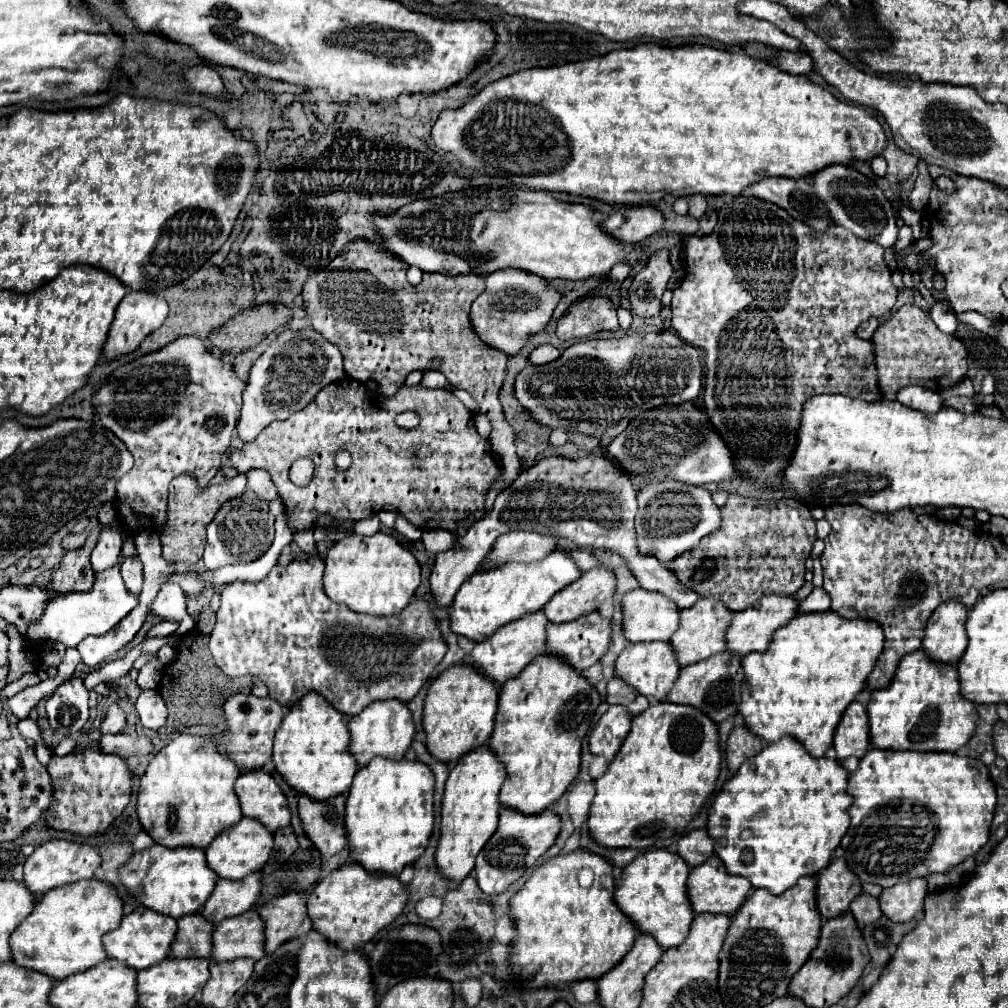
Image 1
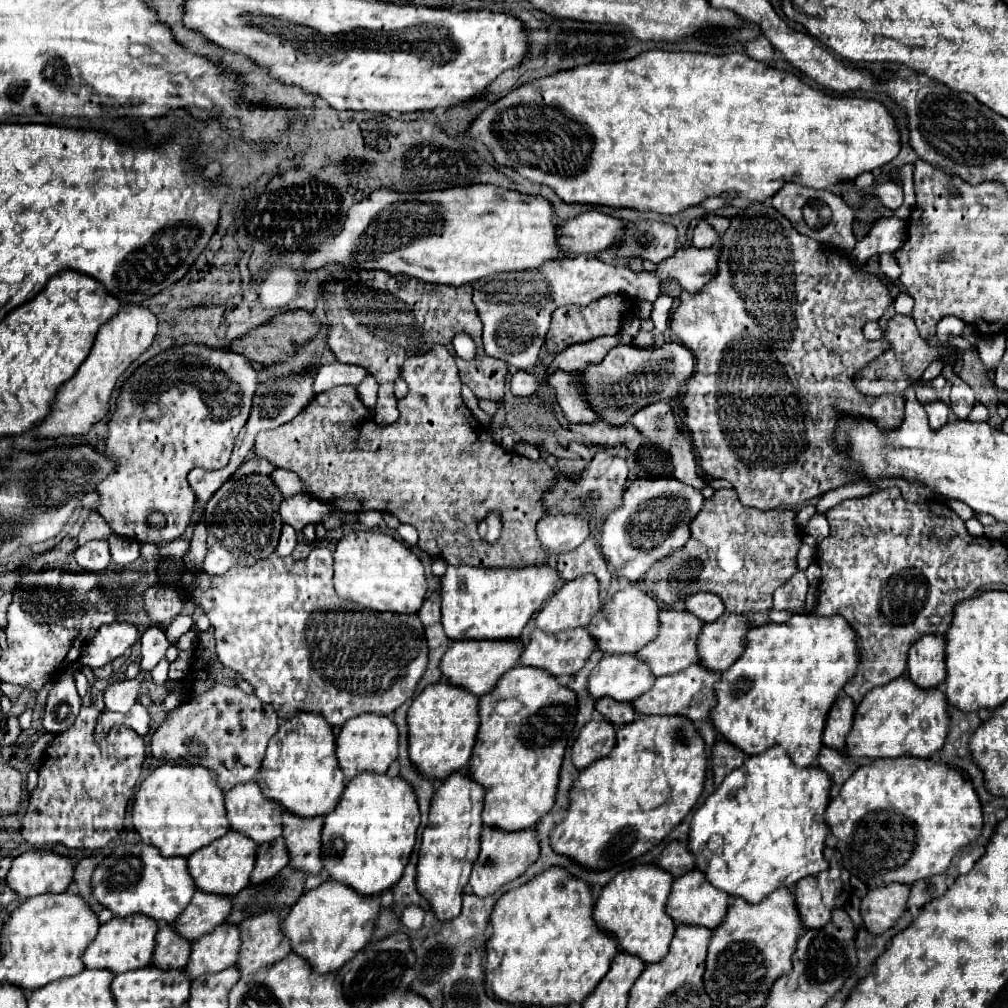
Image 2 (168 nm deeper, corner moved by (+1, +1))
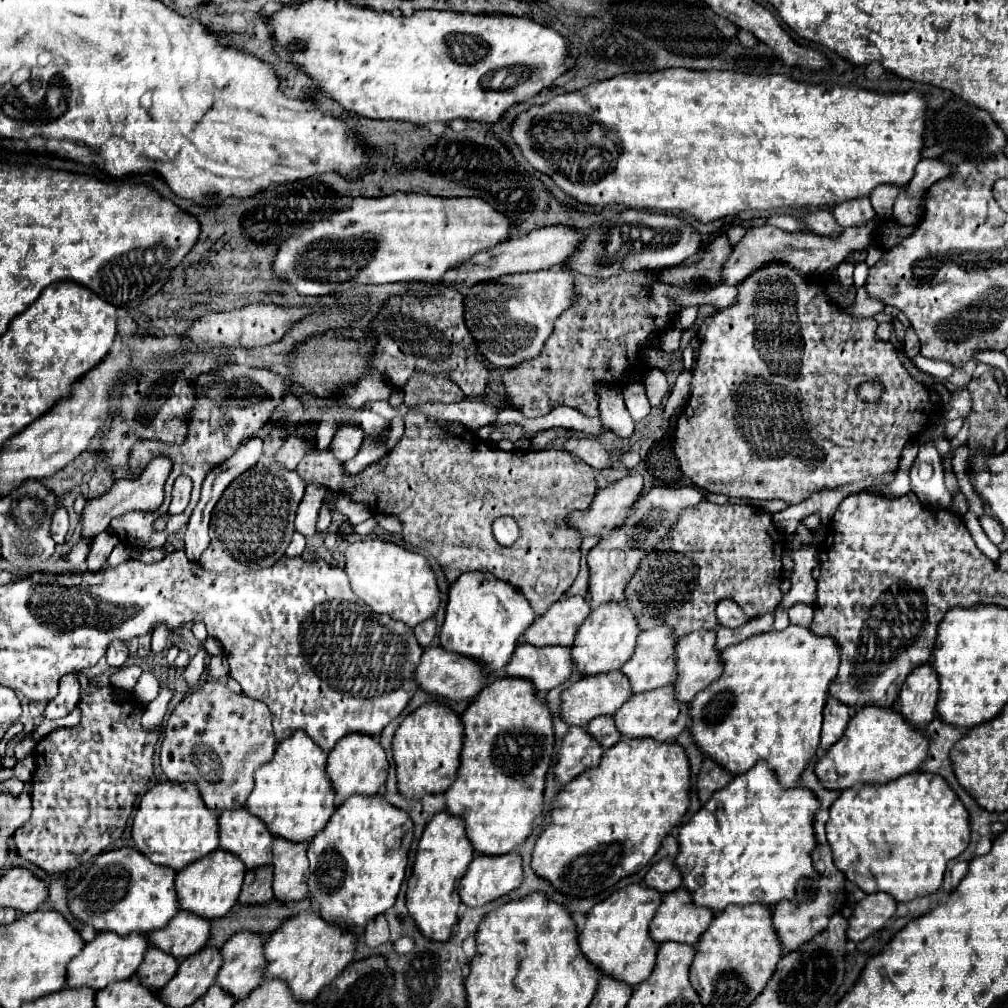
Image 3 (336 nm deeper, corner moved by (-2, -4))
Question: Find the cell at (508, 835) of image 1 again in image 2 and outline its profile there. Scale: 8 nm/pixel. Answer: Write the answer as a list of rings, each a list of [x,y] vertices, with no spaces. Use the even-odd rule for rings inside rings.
[[[484,827],[480,857],[474,863],[472,875],[470,875],[472,893],[476,893],[478,897],[488,897],[496,893],[502,885],[520,877],[538,857],[540,857],[540,839],[538,839],[536,829],[502,831],[496,827]]]

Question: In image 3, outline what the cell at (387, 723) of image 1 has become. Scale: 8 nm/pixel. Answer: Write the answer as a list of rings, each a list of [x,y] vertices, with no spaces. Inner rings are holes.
[[[349,734],[343,736],[335,748],[327,754],[327,766],[325,766],[325,774],[331,780],[333,790],[343,796],[349,798],[353,794],[361,794],[361,796],[373,796],[381,790],[381,786],[387,780],[387,758],[385,752],[379,744],[377,738],[371,736],[357,736],[357,734]]]

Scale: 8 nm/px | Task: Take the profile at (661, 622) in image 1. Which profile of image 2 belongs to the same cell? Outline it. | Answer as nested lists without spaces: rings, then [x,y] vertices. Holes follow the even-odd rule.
[[[630,585],[622,591],[618,591],[612,601],[608,601],[604,605],[604,611],[600,615],[596,615],[590,621],[590,633],[596,637],[596,643],[600,649],[604,649],[606,653],[636,653],[640,651],[646,643],[650,643],[652,639],[656,639],[658,635],[658,627],[660,627],[660,605],[658,601],[642,591],[636,585]]]

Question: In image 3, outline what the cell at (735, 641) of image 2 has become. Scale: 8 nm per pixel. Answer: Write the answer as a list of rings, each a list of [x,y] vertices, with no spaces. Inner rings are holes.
[[[695,630],[677,640],[675,646],[675,662],[677,662],[677,678],[675,700],[691,702],[693,696],[705,690],[717,676],[721,676],[721,660],[719,650],[715,648],[715,632],[713,630]]]

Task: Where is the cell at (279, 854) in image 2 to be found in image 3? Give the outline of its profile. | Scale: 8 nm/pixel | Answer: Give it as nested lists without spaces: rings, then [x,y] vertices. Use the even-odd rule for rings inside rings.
[[[271,866],[261,872],[247,872],[239,894],[239,904],[269,904],[273,900],[273,872]]]

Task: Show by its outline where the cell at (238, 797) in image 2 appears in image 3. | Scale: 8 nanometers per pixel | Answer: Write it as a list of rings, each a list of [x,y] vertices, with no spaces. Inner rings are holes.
[[[247,808],[239,812],[221,812],[219,816],[219,848],[235,854],[247,870],[255,870],[271,864],[271,842],[273,836],[249,816]]]

